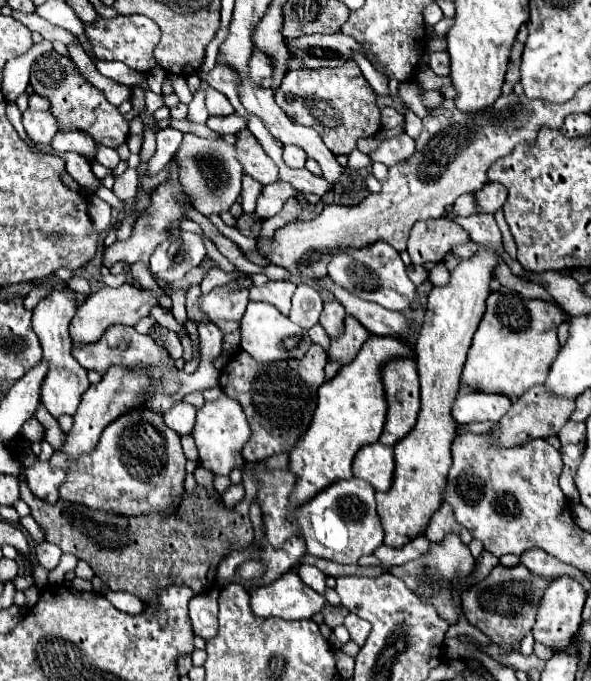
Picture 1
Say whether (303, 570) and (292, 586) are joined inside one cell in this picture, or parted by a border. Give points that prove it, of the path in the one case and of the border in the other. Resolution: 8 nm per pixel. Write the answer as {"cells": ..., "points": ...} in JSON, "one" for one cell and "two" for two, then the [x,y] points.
{"cells":"two","points":[[296,570],[298,577],[300,577],[304,585],[308,585],[308,587],[314,589],[316,593],[324,595]]}

